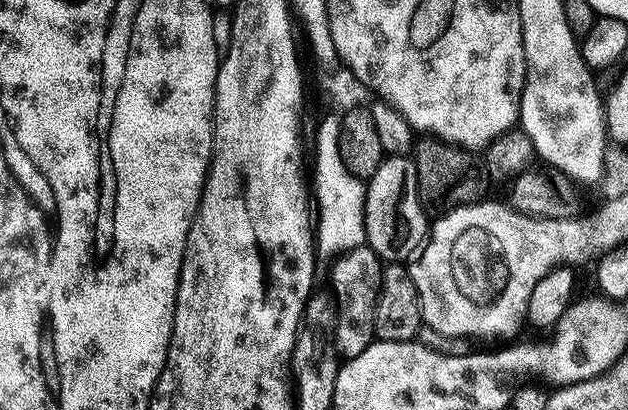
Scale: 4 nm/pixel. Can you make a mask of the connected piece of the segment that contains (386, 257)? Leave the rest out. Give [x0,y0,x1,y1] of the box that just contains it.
[365,156,431,263]

